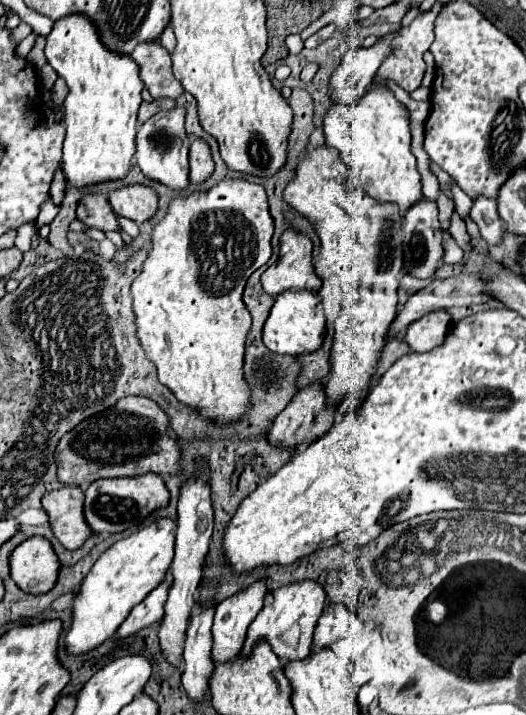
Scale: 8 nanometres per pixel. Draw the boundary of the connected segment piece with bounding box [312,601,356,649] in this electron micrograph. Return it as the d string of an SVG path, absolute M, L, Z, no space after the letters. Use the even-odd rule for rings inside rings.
M326 601L326 609L322 611L322 617L318 619L312 645L314 645L316 649L328 647L332 641L340 639L342 629L344 629L352 619L356 619L356 615L354 615L344 603L330 603L330 601Z

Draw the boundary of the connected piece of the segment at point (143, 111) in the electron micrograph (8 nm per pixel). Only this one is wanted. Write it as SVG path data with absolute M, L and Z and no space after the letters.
M150 101L150 103L142 103L140 105L140 111L138 111L138 123L144 123L146 119L150 119L154 113L158 113L160 111L160 105L158 105L158 101Z

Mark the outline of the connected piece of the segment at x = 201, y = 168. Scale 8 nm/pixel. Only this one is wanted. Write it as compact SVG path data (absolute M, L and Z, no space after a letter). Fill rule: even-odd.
M194 137L190 145L190 179L194 183L202 183L212 171L214 171L214 161L208 143L200 137Z

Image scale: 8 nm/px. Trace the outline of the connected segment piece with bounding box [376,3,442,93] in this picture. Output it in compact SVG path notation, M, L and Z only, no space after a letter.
M434 5L430 11L422 11L408 27L402 27L400 35L396 37L394 41L394 51L392 55L386 57L386 61L382 63L382 67L378 69L378 77L376 77L376 83L384 83L386 79L392 79L396 81L402 89L406 89L408 93L418 89L420 83L422 83L422 77L424 77L424 69L426 69L426 63L422 59L424 51L430 49L432 41L434 41L434 19L436 19L436 13L442 9L442 5Z

